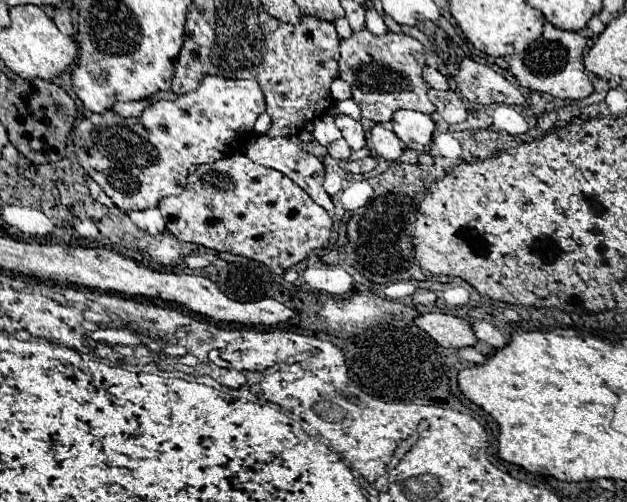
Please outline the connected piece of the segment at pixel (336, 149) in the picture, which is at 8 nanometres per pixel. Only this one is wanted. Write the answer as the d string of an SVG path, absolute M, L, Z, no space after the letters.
M338 139L338 141L334 141L334 143L328 145L328 153L330 153L334 159L348 159L350 153L352 153L352 149L348 147L348 143L346 143L344 139Z

